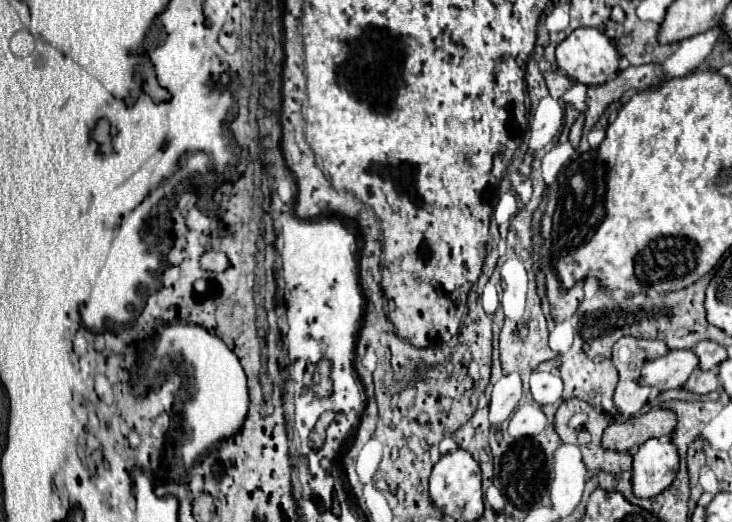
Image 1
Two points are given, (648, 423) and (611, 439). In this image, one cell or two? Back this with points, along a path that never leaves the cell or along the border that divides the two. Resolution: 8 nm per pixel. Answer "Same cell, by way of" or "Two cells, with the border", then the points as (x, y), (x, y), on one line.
Same cell, by way of (632, 431)

